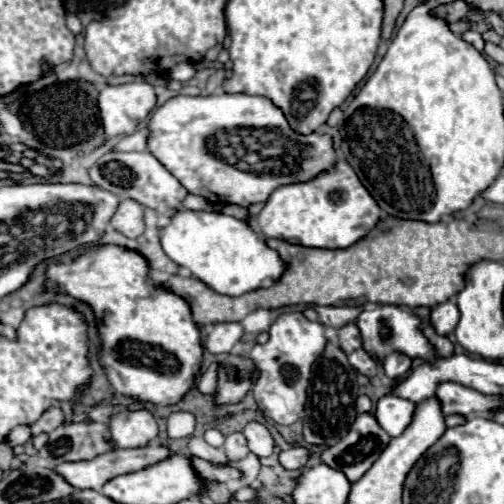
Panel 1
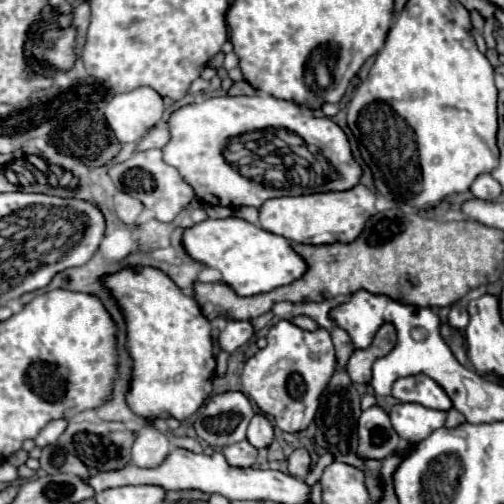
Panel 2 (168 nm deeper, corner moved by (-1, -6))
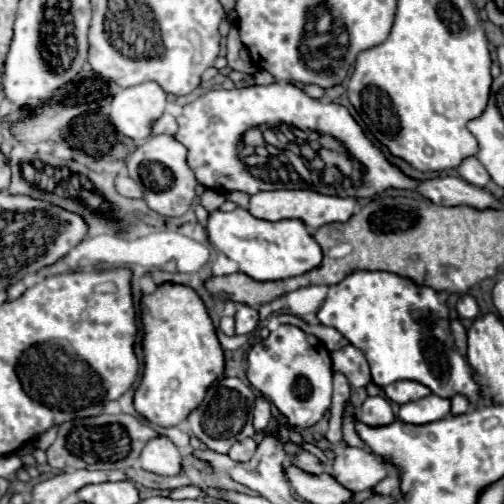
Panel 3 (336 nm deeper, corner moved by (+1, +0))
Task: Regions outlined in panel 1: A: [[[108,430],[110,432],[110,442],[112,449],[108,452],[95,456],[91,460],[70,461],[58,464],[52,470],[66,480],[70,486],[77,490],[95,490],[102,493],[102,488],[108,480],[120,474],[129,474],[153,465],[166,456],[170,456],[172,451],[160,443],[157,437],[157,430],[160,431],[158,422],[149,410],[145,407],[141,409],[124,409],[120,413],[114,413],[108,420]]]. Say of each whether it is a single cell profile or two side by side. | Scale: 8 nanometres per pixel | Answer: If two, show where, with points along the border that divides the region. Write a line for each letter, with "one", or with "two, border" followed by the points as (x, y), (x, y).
A: two, border (157, 440), (137, 447), (123, 448), (113, 446)

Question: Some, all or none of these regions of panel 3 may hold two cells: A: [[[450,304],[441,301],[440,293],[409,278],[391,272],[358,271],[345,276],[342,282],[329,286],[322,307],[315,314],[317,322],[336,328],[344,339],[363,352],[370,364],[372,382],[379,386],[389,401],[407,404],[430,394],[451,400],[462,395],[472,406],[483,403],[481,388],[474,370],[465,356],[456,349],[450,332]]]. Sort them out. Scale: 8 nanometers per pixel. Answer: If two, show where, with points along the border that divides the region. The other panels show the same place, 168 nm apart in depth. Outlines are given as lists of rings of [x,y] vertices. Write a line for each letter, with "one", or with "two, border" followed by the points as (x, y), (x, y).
A: two, border (381, 389), (398, 379), (415, 379), (423, 383), (432, 393)

